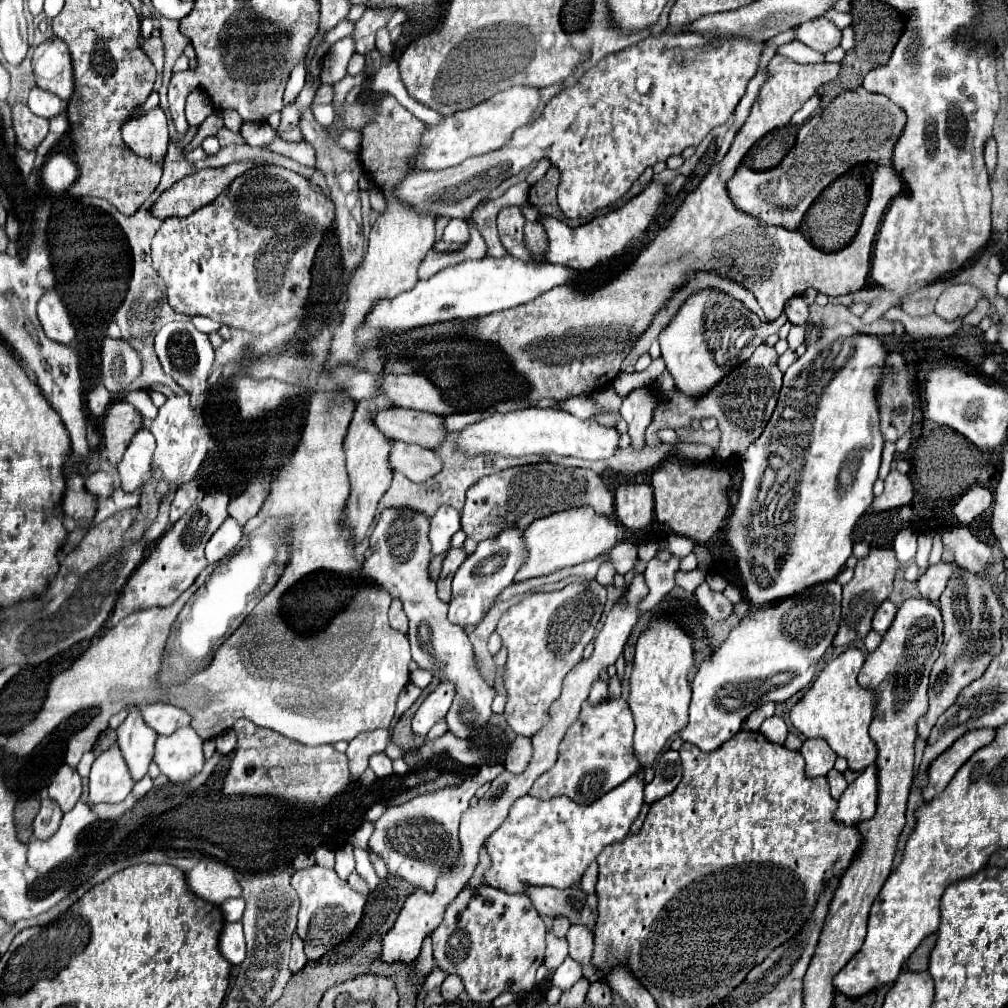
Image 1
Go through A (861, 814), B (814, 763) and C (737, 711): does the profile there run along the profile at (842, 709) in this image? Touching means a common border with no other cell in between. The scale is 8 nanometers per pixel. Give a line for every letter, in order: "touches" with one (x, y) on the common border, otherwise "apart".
A: touches (867, 767)
B: touches (827, 742)
C: touches (813, 679)

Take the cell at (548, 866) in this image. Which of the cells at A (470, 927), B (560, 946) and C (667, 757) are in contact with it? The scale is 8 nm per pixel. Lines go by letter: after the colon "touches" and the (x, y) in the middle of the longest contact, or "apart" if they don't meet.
A: touches (503, 890)
B: apart
C: touches (644, 794)

